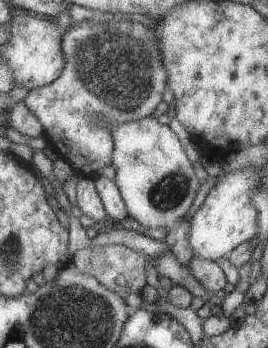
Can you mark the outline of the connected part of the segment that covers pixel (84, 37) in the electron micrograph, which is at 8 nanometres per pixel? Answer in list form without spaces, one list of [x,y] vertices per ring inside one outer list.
[[[89,19],[73,21],[72,25],[64,30],[61,39],[64,67],[61,74],[48,85],[29,90],[22,101],[41,123],[48,146],[51,146],[59,157],[65,158],[77,177],[93,180],[103,166],[112,164],[114,144],[110,131],[111,123],[128,123],[148,117],[161,102],[161,95],[167,86],[157,48],[158,41],[141,23],[133,24],[123,20],[103,23]]]

